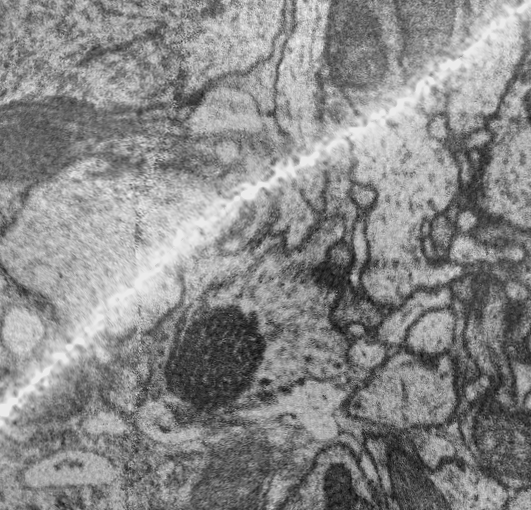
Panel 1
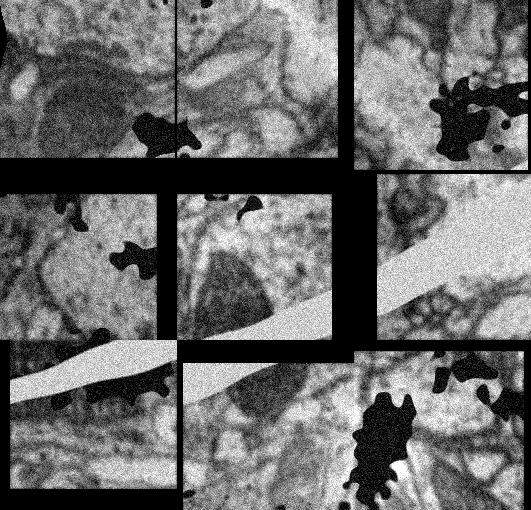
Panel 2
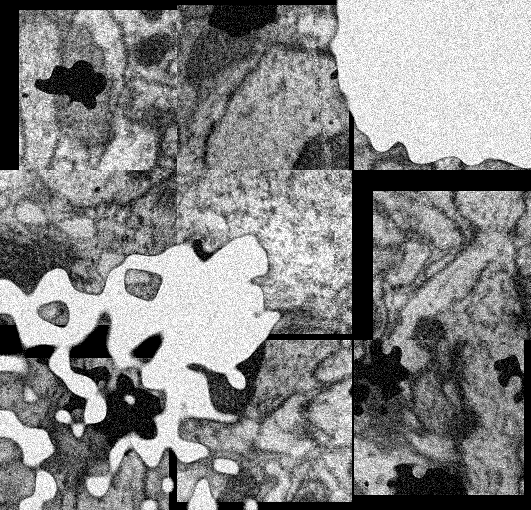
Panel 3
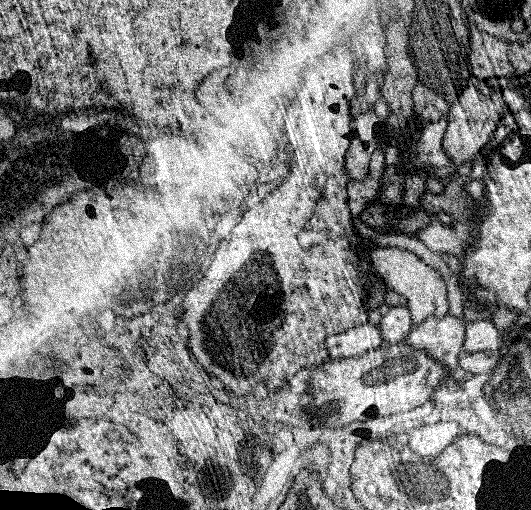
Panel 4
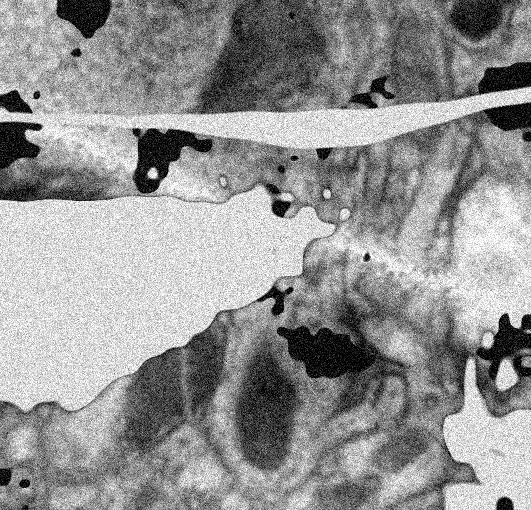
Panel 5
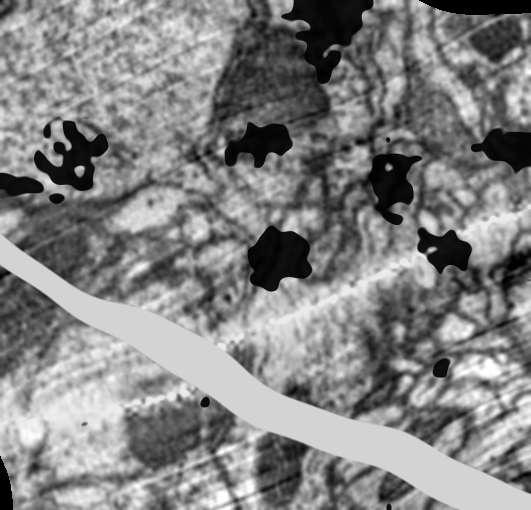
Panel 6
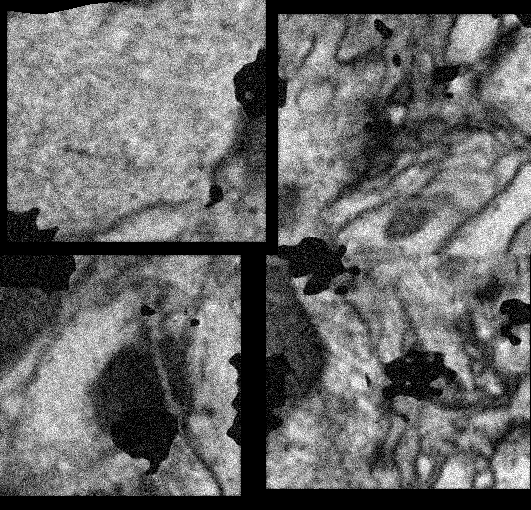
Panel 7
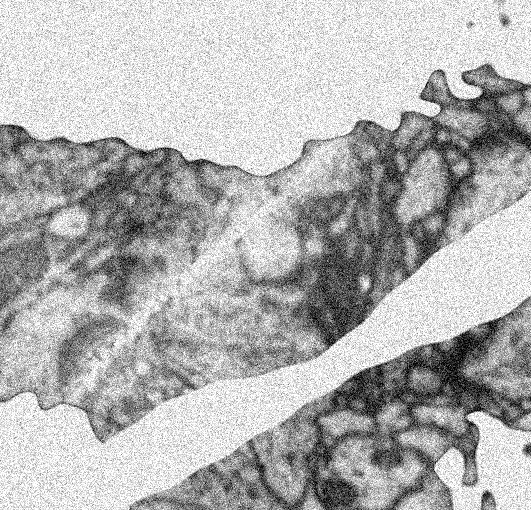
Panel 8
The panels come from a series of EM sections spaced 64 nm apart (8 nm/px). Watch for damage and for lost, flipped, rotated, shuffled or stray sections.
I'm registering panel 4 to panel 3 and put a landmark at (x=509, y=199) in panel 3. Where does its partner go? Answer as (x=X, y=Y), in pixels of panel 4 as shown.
(x=335, y=120)

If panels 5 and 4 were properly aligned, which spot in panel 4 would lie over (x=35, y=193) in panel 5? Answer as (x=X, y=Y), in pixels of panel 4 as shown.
(x=48, y=130)

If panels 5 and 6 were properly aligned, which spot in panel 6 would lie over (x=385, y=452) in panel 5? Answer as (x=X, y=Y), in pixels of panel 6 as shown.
(x=419, y=429)

